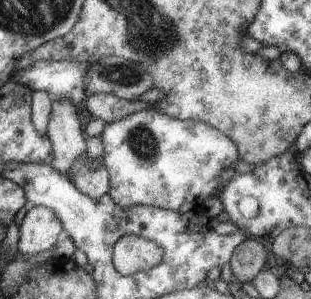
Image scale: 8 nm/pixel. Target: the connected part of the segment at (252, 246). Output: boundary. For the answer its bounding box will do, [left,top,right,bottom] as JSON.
[229,237,268,283]

